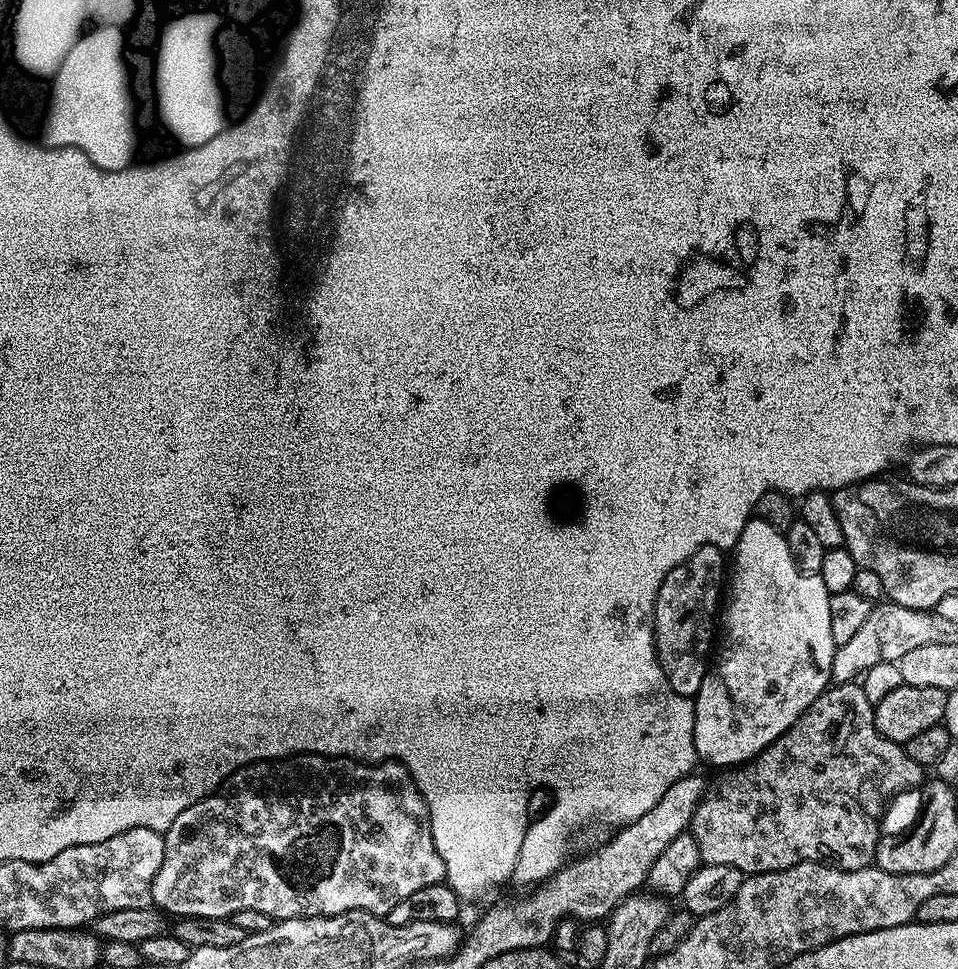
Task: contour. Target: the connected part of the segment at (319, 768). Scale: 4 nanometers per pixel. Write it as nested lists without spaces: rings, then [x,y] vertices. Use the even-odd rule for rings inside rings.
[[[304,755],[282,760],[266,760],[259,764],[248,764],[245,768],[240,768],[232,776],[229,776],[220,785],[218,789],[219,794],[213,794],[207,796],[204,800],[194,802],[194,806],[182,810],[182,814],[178,814],[178,818],[174,818],[174,822],[168,827],[168,831],[163,833],[164,857],[162,858],[162,866],[158,866],[158,874],[152,883],[152,904],[159,908],[161,913],[169,914],[168,912],[173,912],[176,918],[228,920],[234,914],[238,914],[244,910],[254,910],[258,914],[266,914],[272,917],[273,921],[276,922],[293,920],[299,916],[333,916],[334,914],[342,914],[343,912],[359,911],[369,912],[375,916],[387,917],[388,912],[394,910],[394,906],[398,906],[398,902],[402,902],[402,898],[407,898],[409,894],[414,894],[414,890],[422,890],[422,886],[434,886],[445,879],[444,863],[432,841],[432,827],[428,821],[428,808],[425,807],[424,799],[420,797],[420,791],[416,789],[416,783],[412,781],[412,776],[404,769],[403,764],[395,762],[357,762],[347,758],[329,758],[326,756],[312,756],[312,772],[300,772],[300,764],[304,764]]]

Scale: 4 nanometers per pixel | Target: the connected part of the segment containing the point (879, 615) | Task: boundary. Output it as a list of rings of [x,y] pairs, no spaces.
[[[880,602],[875,605],[866,618],[866,622],[854,633],[850,642],[839,645],[832,663],[832,680],[836,684],[847,684],[855,681],[856,676],[876,668],[879,664],[900,661],[910,650],[918,650],[918,646],[926,646],[939,641],[941,625],[931,611],[919,608],[907,608],[901,604]]]

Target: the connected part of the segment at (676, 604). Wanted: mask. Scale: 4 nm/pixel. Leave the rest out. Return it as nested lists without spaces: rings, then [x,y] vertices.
[[[707,544],[690,554],[686,562],[674,566],[658,590],[654,614],[656,657],[666,674],[668,685],[689,698],[695,697],[710,667],[708,651],[712,648],[712,623],[718,620],[718,605],[722,600],[720,583],[723,580],[725,583],[725,553]]]

